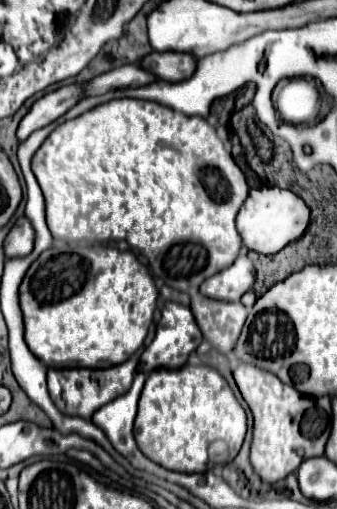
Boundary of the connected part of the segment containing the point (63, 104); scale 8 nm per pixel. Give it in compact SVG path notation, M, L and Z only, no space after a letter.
M81 85L59 87L57 91L51 91L51 93L43 95L41 99L37 99L35 105L31 107L31 111L19 123L19 129L17 129L19 143L25 141L25 137L29 137L33 131L47 127L57 117L65 115L79 99L81 99Z

